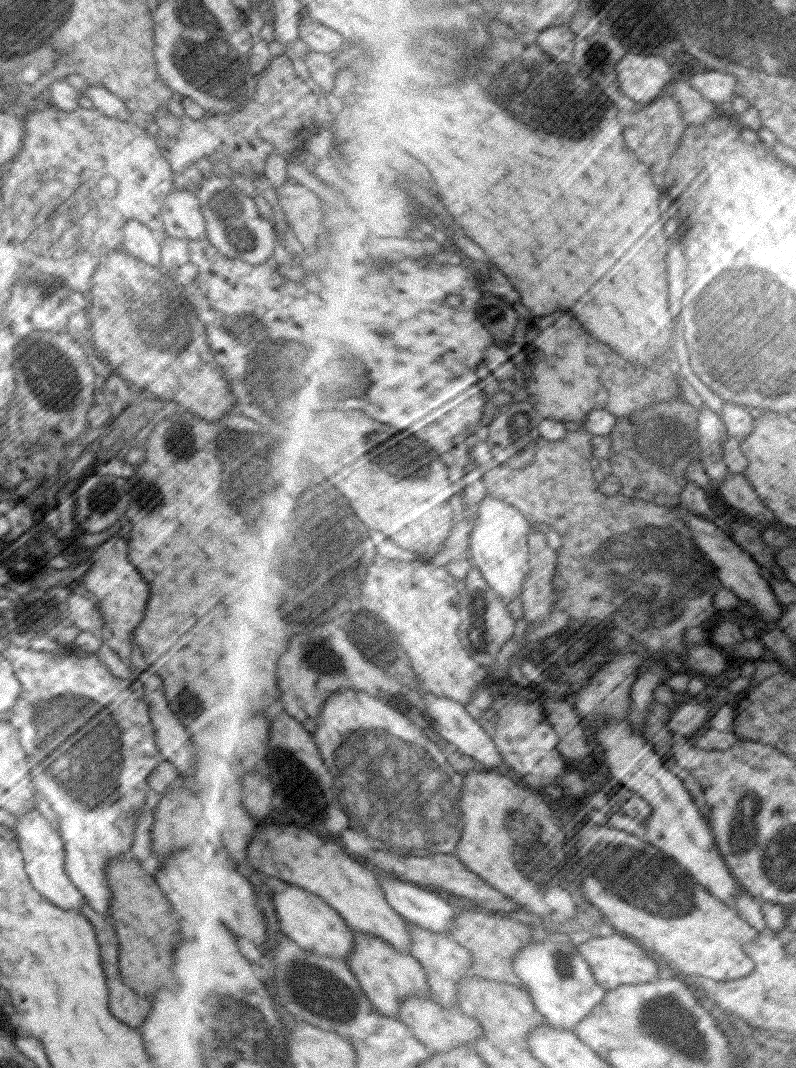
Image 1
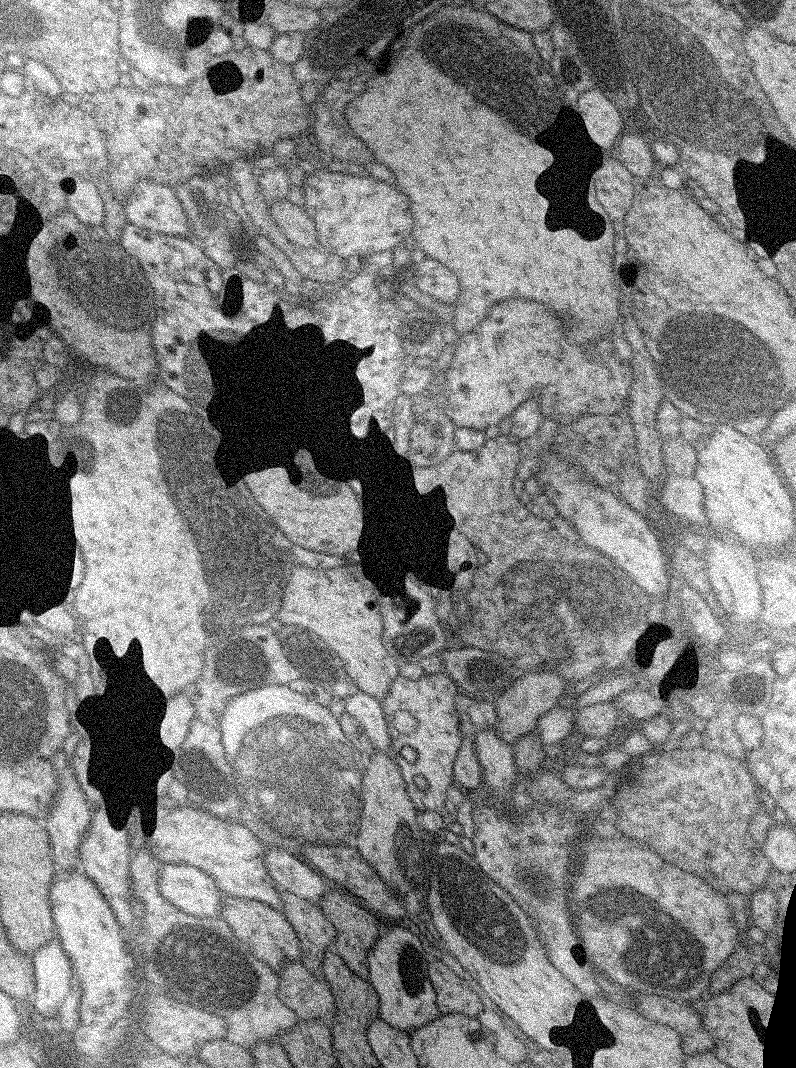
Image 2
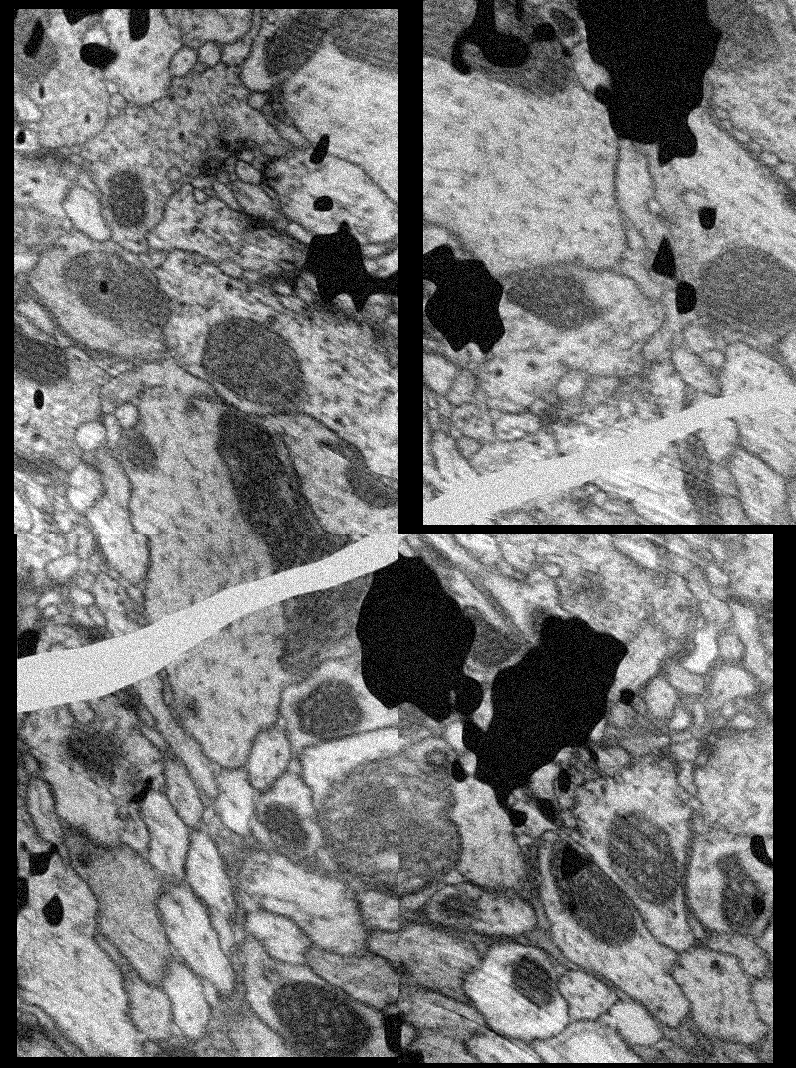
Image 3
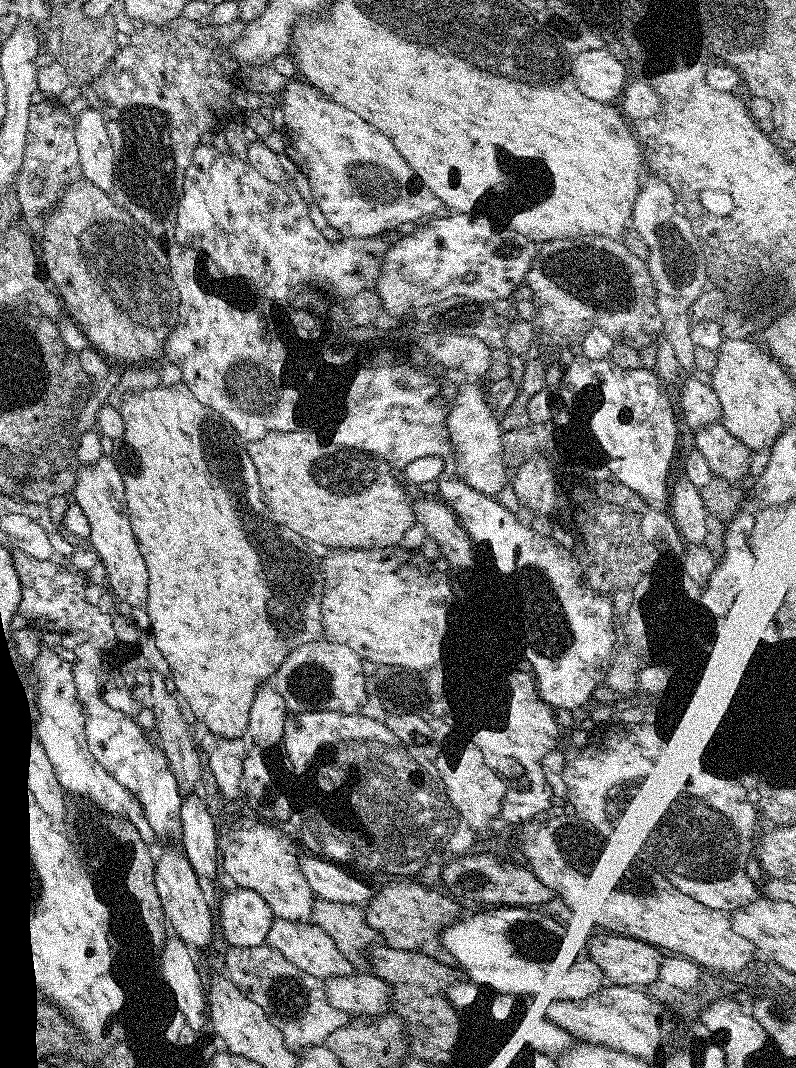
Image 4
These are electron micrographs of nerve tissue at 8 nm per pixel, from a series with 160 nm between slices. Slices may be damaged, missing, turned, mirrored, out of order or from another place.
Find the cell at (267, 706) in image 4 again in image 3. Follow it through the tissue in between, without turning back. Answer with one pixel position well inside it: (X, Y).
(270, 755)

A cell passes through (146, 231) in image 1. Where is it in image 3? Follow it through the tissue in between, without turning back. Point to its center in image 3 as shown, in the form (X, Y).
(83, 207)

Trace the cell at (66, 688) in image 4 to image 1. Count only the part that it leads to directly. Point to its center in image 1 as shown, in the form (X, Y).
(87, 732)

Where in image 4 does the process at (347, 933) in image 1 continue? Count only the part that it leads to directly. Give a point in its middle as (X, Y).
(242, 918)

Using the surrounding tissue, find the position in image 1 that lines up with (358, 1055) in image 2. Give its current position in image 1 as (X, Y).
(487, 1051)

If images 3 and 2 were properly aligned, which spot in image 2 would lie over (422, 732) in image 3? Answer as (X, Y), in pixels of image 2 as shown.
(334, 693)

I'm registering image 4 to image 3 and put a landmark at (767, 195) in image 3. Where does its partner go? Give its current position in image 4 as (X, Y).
(791, 193)

